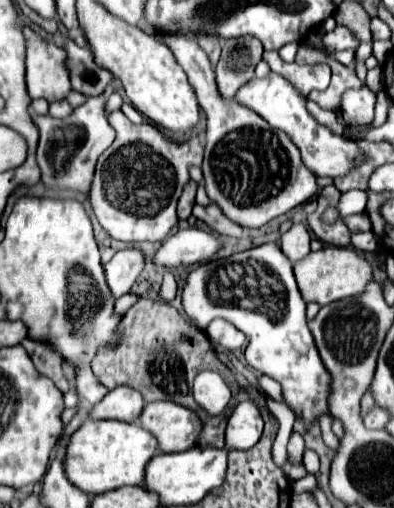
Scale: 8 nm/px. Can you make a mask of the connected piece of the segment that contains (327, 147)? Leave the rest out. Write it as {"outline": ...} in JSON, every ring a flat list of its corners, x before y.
{"outline":[[269,73,265,79,251,79,247,85,243,85,235,101,243,103,243,107,251,107,251,111,259,113,271,127,283,131,289,135,289,139,299,147,303,163,317,175,317,177,339,177,345,175,353,165,363,161,361,151,357,149,355,141,345,141,341,135,331,133,327,127,319,125,305,109,305,99,295,91,295,87,285,81,277,73]]}

